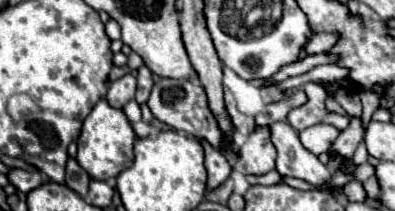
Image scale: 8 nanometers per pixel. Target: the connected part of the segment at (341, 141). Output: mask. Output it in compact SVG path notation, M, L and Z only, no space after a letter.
M350 119L350 127L340 131L340 135L334 141L332 149L336 149L336 153L340 153L340 157L352 157L360 141L362 141L360 119Z

